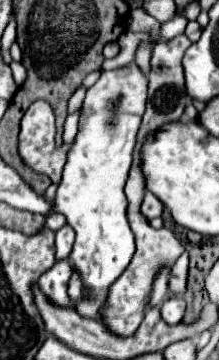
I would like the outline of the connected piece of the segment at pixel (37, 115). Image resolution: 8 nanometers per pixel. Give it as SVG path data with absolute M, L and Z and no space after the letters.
M43 100L35 101L21 119L21 132L19 132L19 156L25 166L29 166L35 172L43 172L51 178L53 184L61 182L61 170L65 166L67 153L71 144L55 146L55 114L49 102Z

